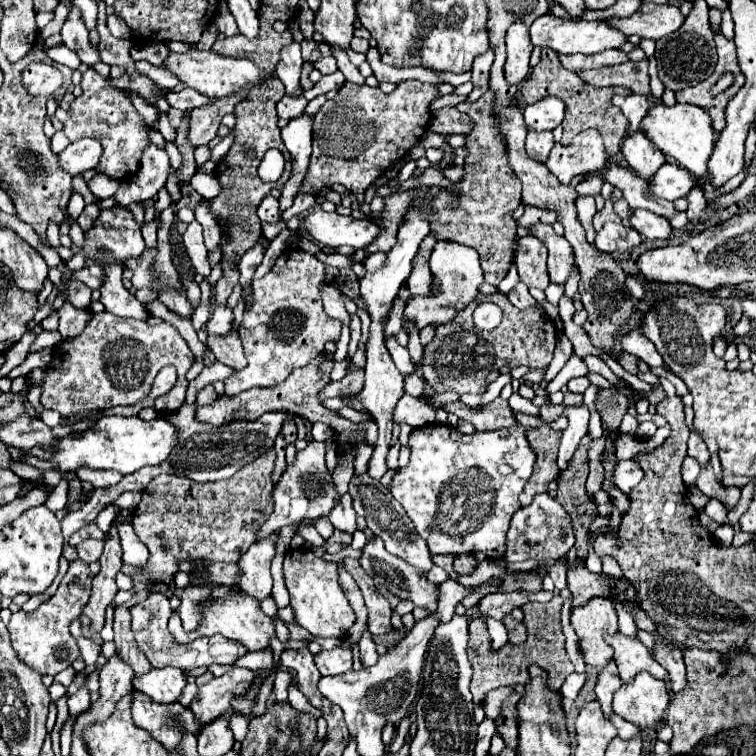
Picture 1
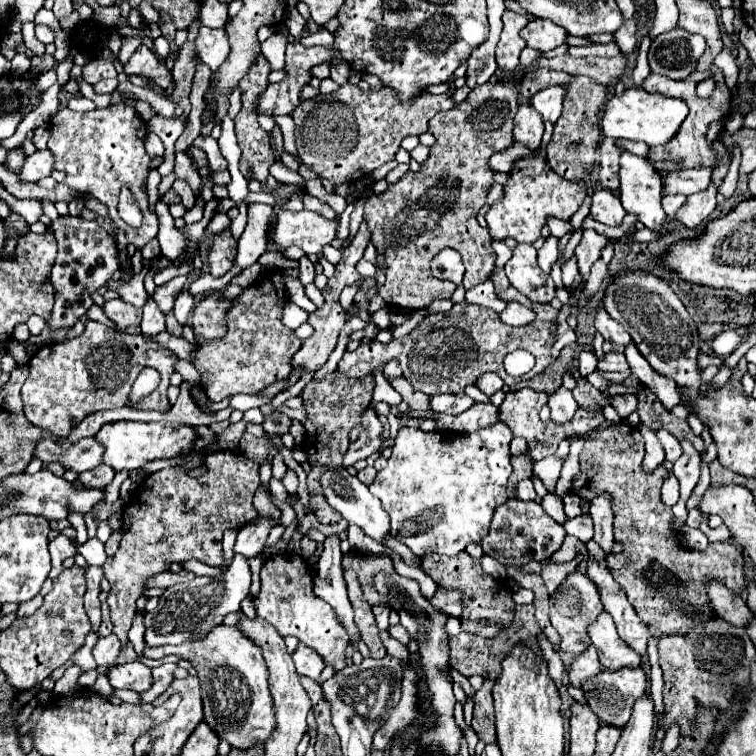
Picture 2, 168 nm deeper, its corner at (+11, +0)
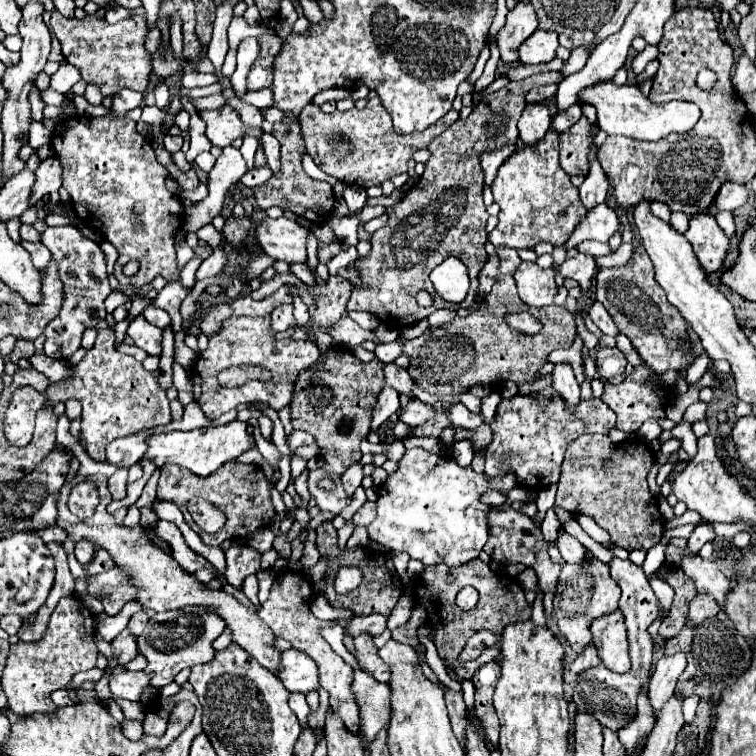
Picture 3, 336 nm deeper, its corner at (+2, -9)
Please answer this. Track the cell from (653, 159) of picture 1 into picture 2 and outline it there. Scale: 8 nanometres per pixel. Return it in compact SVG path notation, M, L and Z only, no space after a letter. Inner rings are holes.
M623 151L621 153L621 173L619 175L621 175L619 199L621 199L623 209L627 213L633 213L639 223L643 223L649 231L657 233L659 237L665 237L665 235L673 233L673 229L665 229L667 215L661 207L661 177L655 173L653 165L643 157L637 157L629 151Z

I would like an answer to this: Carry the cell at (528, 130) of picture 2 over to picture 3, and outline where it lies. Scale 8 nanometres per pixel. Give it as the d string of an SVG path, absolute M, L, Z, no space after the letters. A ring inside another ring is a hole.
M528 104L522 112L522 118L518 120L520 130L520 142L522 144L536 144L544 138L544 134L550 130L550 108L544 104Z

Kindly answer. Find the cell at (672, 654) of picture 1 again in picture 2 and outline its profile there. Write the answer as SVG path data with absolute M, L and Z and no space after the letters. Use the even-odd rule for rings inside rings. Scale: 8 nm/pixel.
M587 555L587 577L597 585L603 607L607 613L611 613L619 637L637 653L645 655L647 651L647 639L649 629L645 629L645 623L637 617L635 609L631 607L631 603L627 601L625 591L619 587L619 583L613 579L613 575L609 573L609 567L603 561L597 561L593 557Z

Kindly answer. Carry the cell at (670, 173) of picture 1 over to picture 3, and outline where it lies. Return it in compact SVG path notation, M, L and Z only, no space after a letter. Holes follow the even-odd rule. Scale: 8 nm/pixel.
M726 182L718 190L718 198L714 198L714 208L716 210L736 210L746 200L748 200L748 188L746 186L740 186L740 184L734 184L734 182Z

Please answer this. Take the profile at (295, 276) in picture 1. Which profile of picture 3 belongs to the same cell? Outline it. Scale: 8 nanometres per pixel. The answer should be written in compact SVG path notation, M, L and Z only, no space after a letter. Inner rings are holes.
M270 316L262 318L230 318L224 322L222 330L210 338L208 348L198 356L192 368L192 384L194 384L194 400L202 406L208 418L220 418L224 412L236 408L246 402L268 402L274 410L286 406L292 398L294 384L298 380L298 372L306 370L320 358L320 350L312 340L276 340L276 332L272 330ZM232 358L252 358L256 366L268 368L272 378L268 382L256 380L248 382L240 388L224 388L218 382L218 374L224 368L232 366Z

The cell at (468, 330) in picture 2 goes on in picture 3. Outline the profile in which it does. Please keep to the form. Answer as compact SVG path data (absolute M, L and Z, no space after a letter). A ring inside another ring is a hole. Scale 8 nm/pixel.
M498 248L498 258L500 258L500 274L497 276L490 296L486 298L486 306L480 310L470 312L464 318L454 318L446 322L442 328L428 328L420 338L410 340L410 346L404 346L404 354L410 356L410 376L416 382L420 390L426 390L434 396L446 396L446 394L462 394L474 384L486 384L486 386L498 386L502 382L516 382L516 384L532 384L536 380L536 374L540 372L542 366L548 364L548 354L556 348L570 348L576 340L576 322L574 316L556 304L544 306L544 308L534 308L534 318L538 318L544 326L538 334L526 336L520 332L514 332L508 328L504 322L504 314L508 312L526 312L530 310L524 302L521 302L514 279L514 270L522 264L518 252L514 248Z

